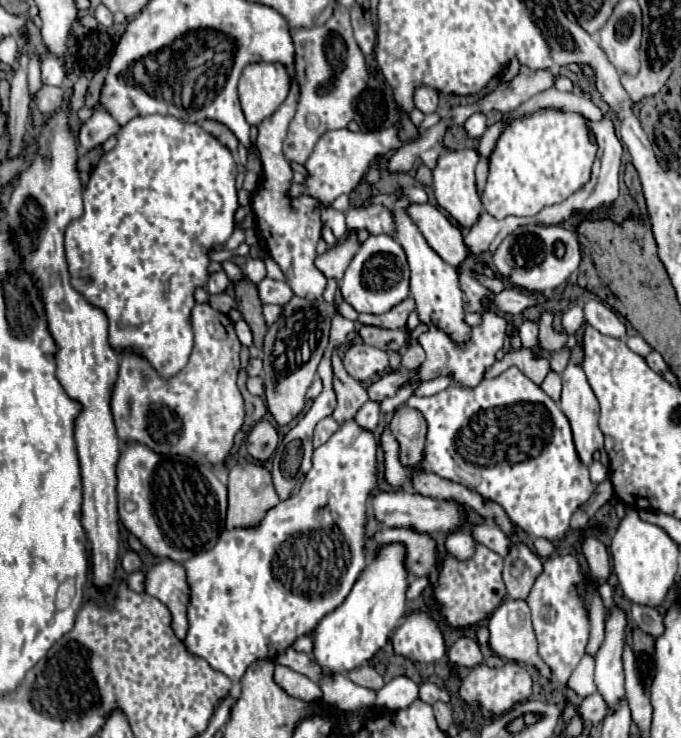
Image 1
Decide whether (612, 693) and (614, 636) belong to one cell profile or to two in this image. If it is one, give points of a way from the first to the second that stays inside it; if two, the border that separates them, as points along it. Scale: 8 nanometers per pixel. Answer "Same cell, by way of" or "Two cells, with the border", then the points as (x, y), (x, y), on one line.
Same cell, by way of (604, 672)

